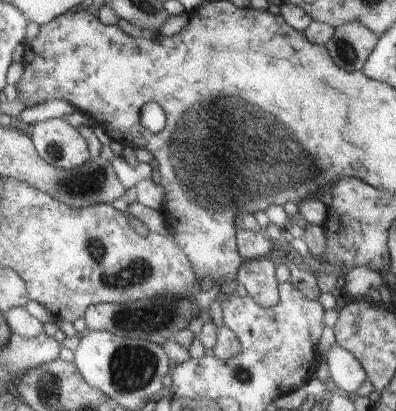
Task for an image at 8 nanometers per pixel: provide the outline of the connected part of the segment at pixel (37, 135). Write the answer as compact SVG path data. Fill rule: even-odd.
M53 118L33 125L30 137L37 152L48 164L62 170L73 170L89 162L89 147L69 122Z

